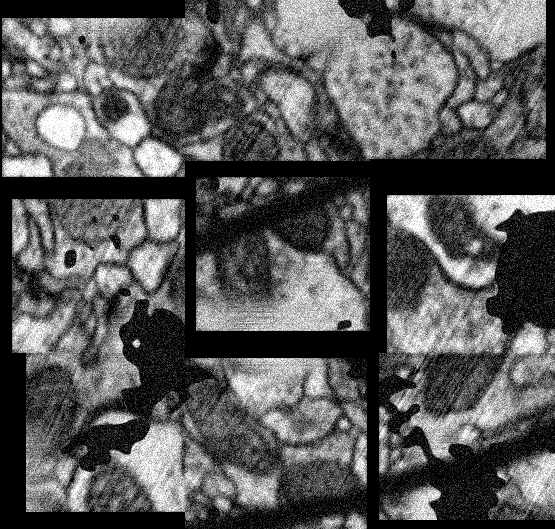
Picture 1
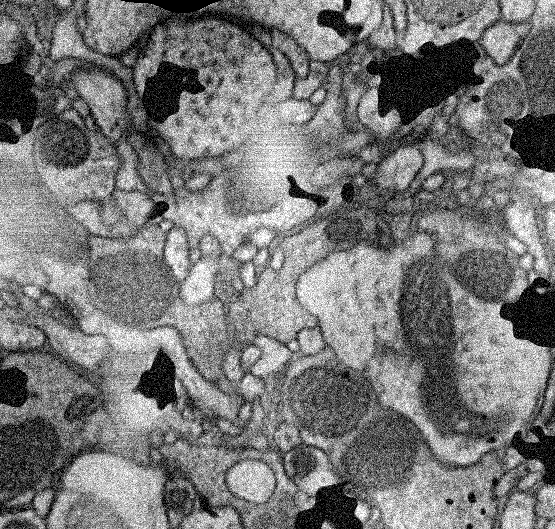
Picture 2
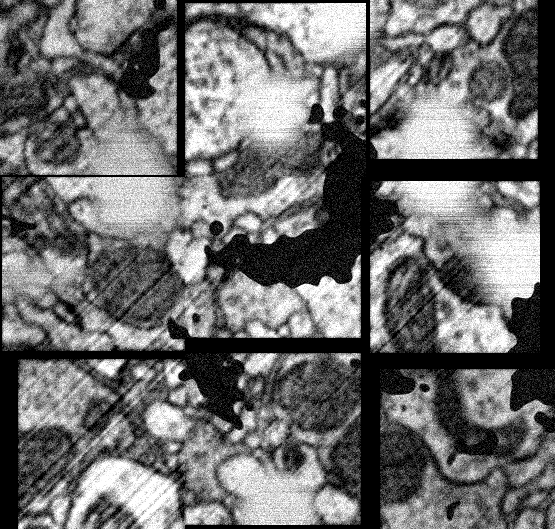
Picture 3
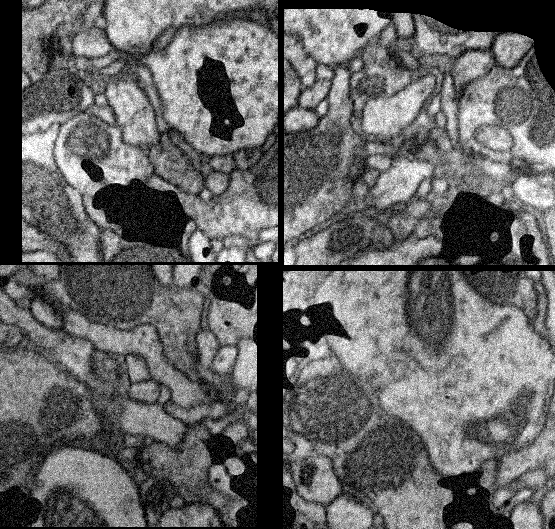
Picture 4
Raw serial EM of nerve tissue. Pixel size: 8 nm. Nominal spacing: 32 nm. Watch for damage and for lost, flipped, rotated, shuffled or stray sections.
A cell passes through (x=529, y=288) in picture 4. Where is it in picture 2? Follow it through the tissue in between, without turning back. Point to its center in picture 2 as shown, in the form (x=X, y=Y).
(x=478, y=259)

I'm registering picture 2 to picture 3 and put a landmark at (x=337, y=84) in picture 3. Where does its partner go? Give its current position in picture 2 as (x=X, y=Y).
(x=342, y=82)

